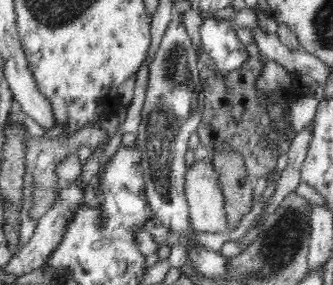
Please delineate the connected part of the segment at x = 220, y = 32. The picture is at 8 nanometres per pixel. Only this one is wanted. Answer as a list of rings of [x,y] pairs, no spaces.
[[[220,18],[202,20],[199,32],[202,47],[221,74],[237,71],[247,60],[247,47],[236,35],[236,27]]]

